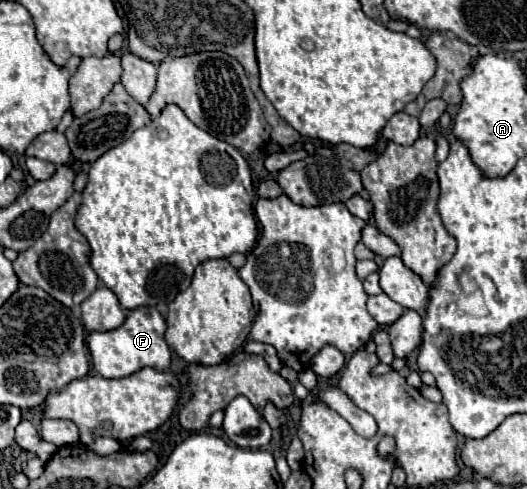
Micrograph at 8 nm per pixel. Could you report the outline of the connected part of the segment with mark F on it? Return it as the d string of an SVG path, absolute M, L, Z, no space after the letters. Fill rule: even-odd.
M137 307L129 313L129 317L125 319L125 323L121 327L107 331L107 333L99 333L99 331L89 333L87 347L89 347L95 371L107 379L119 379L119 377L127 377L143 367L153 367L157 371L169 369L171 351L163 337L165 329L167 329L165 319L159 315L159 311L155 307Z

